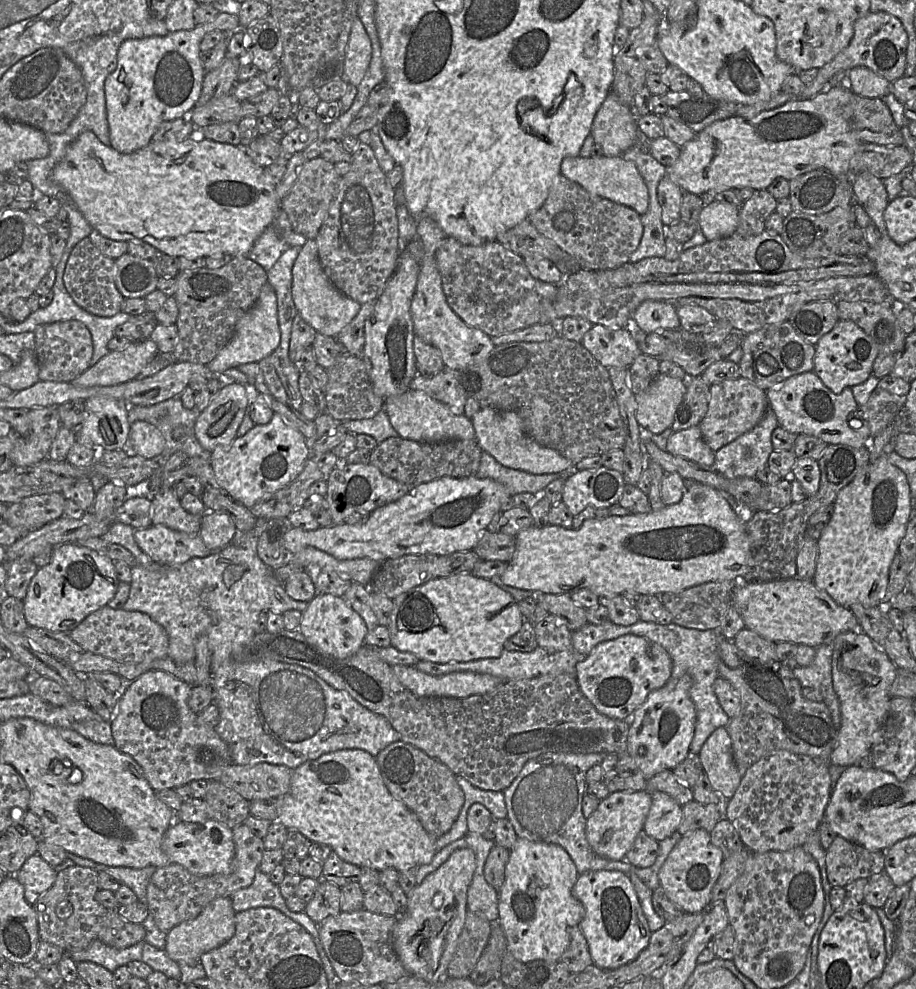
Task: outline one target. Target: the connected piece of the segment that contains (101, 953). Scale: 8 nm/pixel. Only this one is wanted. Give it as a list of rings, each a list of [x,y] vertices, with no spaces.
[[[95,939],[87,947],[66,954],[76,963],[89,961],[114,972],[118,967],[126,966],[132,961],[142,961],[142,948],[142,942],[128,948],[116,949]]]

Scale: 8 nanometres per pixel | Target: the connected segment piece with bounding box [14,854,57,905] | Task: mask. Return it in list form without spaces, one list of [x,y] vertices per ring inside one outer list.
[[[34,854],[14,876],[24,887],[25,900],[33,905],[54,884],[57,871],[38,854]]]

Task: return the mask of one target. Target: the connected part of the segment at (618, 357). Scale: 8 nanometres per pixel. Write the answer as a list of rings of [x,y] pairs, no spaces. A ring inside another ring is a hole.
[[[593,324],[581,343],[606,368],[628,368],[641,353],[639,344],[626,328]]]

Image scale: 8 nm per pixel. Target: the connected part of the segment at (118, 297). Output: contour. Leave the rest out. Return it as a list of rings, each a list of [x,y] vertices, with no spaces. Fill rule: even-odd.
[[[88,237],[80,240],[68,258],[63,281],[74,302],[90,314],[111,317],[121,312],[123,295],[115,284],[115,260],[105,256]]]

